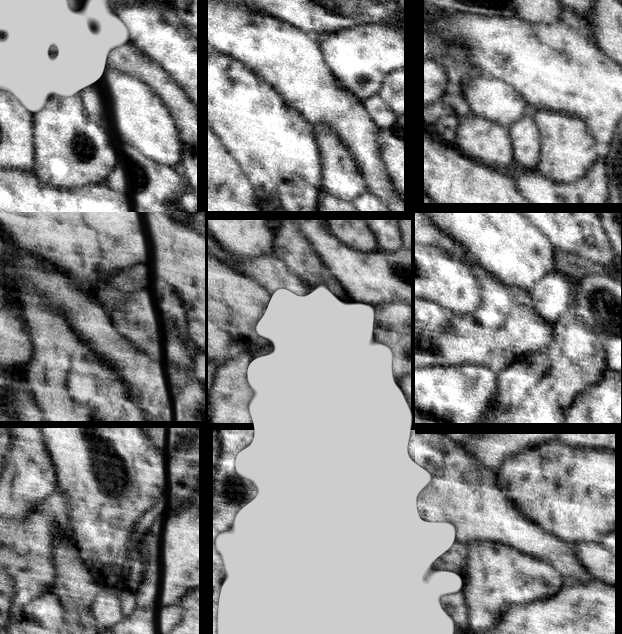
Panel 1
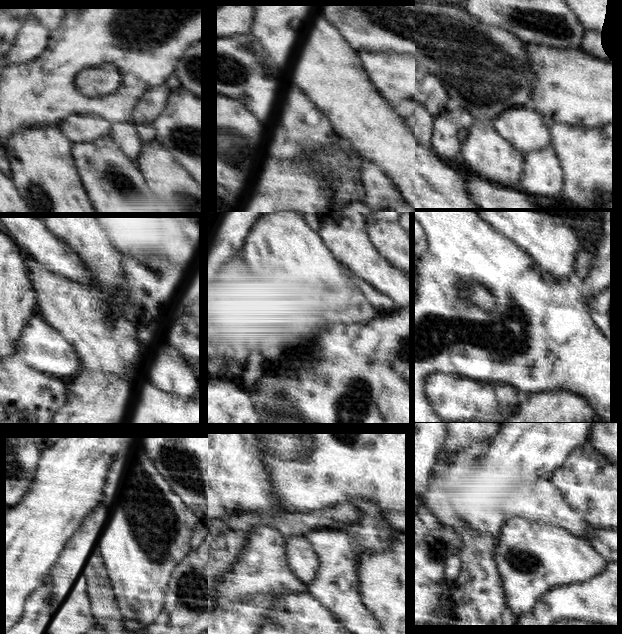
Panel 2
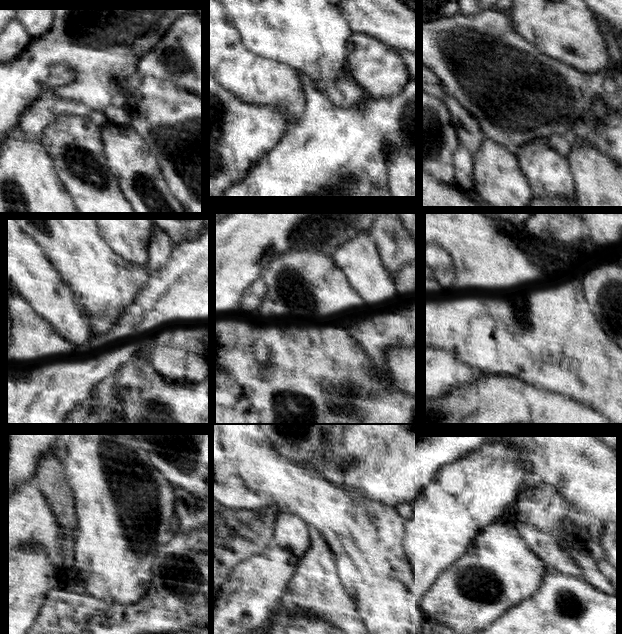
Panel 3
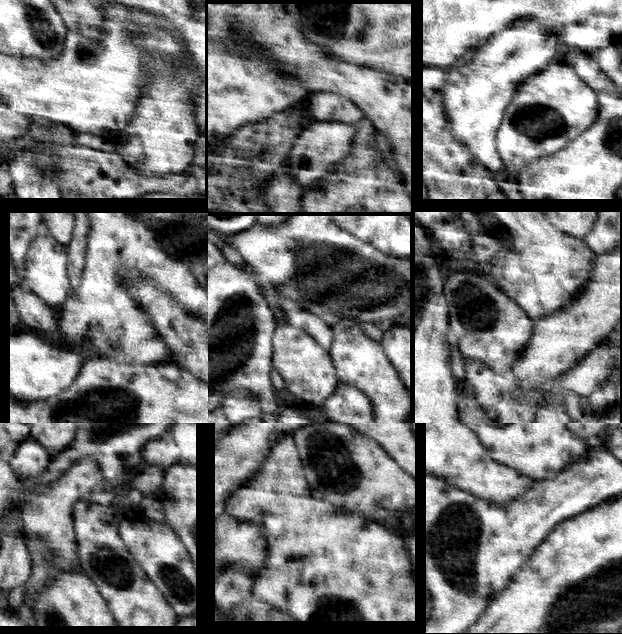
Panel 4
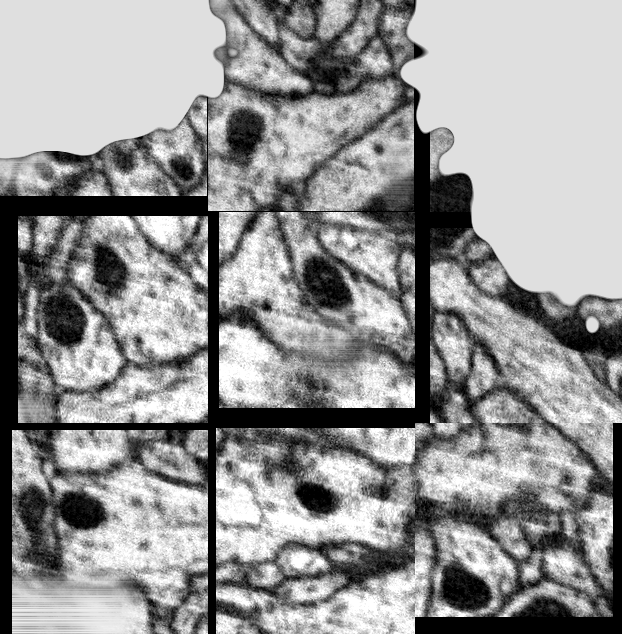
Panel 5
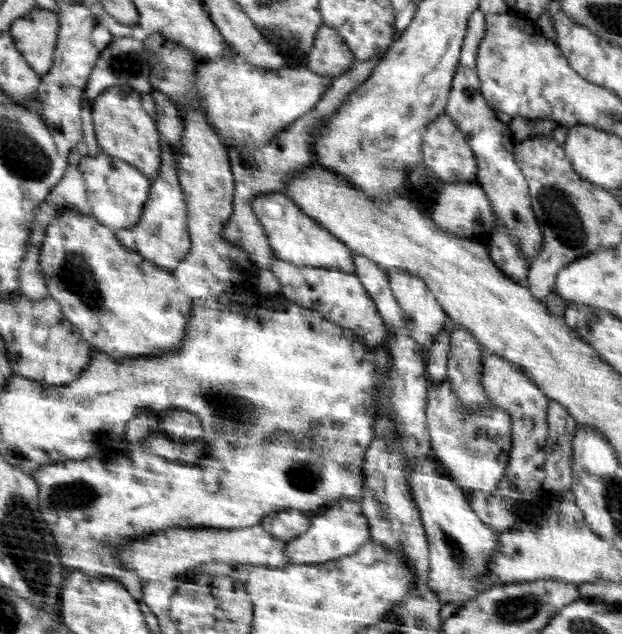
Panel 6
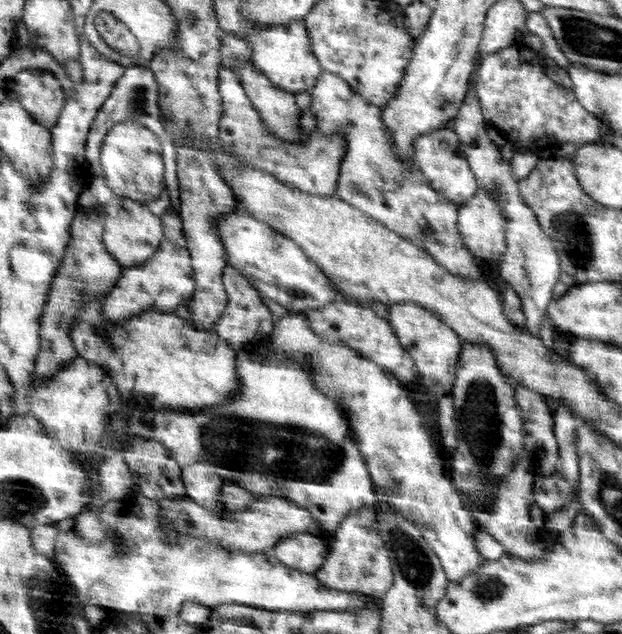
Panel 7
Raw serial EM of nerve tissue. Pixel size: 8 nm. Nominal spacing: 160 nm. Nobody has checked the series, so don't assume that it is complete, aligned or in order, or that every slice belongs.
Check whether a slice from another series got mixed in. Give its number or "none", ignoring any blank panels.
none

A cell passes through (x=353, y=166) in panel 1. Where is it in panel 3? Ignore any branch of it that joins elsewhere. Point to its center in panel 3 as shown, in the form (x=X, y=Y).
(x=397, y=245)

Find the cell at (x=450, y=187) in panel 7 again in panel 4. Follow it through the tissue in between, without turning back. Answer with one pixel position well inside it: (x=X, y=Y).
(x=298, y=357)

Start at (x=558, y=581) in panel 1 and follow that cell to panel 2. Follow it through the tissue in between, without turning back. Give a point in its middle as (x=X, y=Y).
(x=531, y=555)

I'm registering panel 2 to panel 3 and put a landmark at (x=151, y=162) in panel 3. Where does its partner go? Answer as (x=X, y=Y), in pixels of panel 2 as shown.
(x=183, y=171)

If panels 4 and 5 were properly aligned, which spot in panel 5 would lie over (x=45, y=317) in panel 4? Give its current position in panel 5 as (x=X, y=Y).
(x=444, y=380)

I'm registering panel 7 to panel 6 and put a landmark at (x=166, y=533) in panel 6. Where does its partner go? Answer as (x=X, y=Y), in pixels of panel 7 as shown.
(x=184, y=571)

